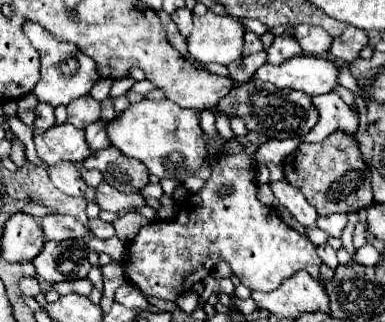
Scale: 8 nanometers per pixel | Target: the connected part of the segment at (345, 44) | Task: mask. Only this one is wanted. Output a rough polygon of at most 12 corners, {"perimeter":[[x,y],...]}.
{"perimeter":[[348,27],[332,55],[350,63],[368,43],[366,31]]}

